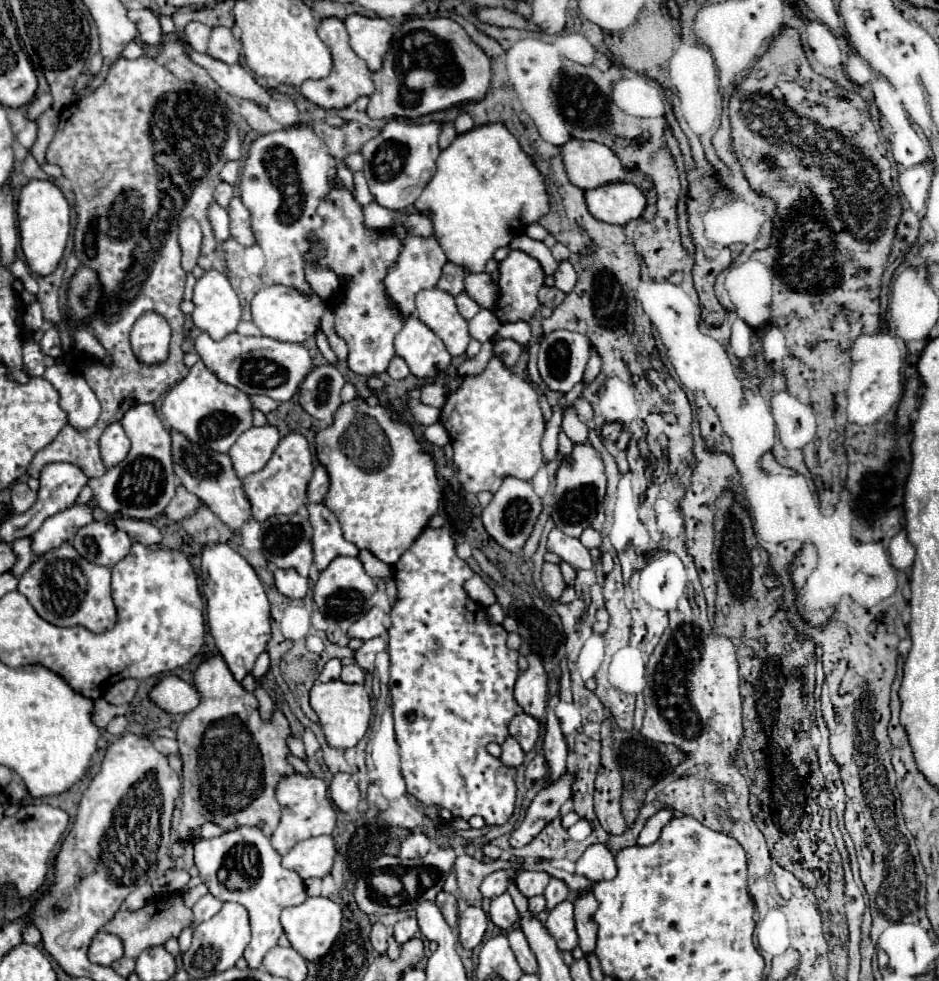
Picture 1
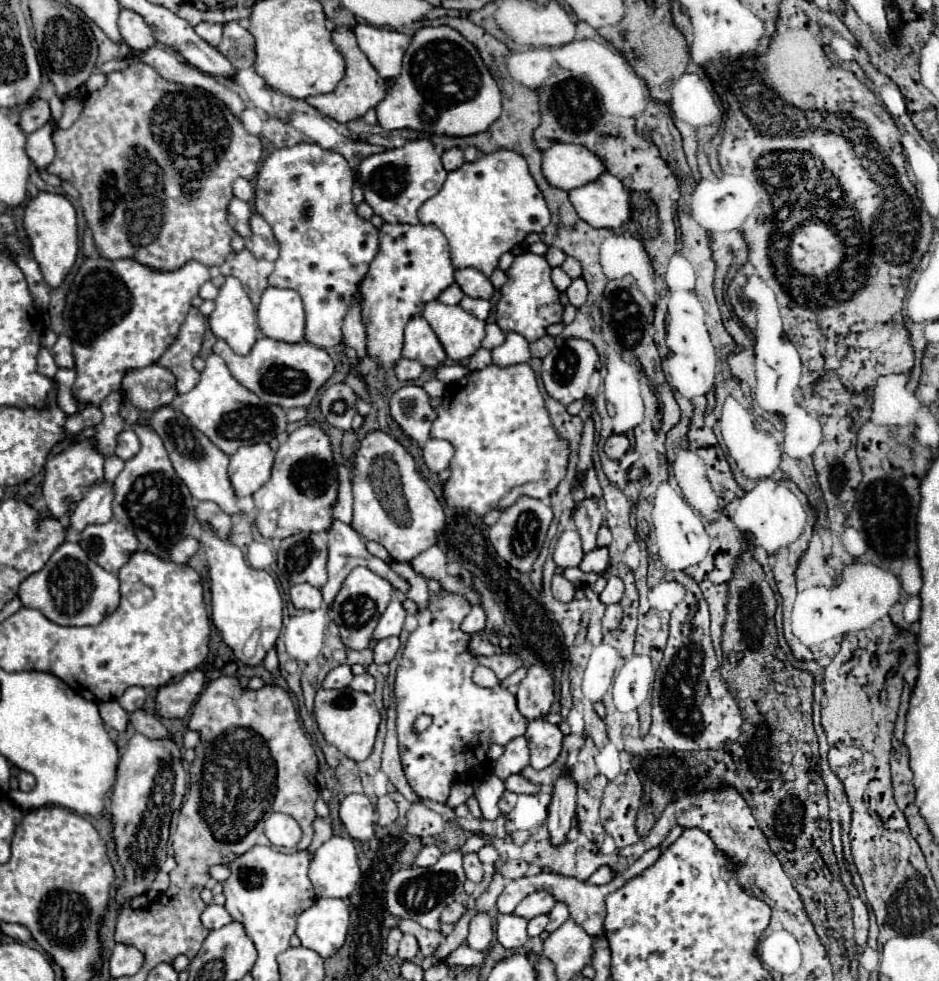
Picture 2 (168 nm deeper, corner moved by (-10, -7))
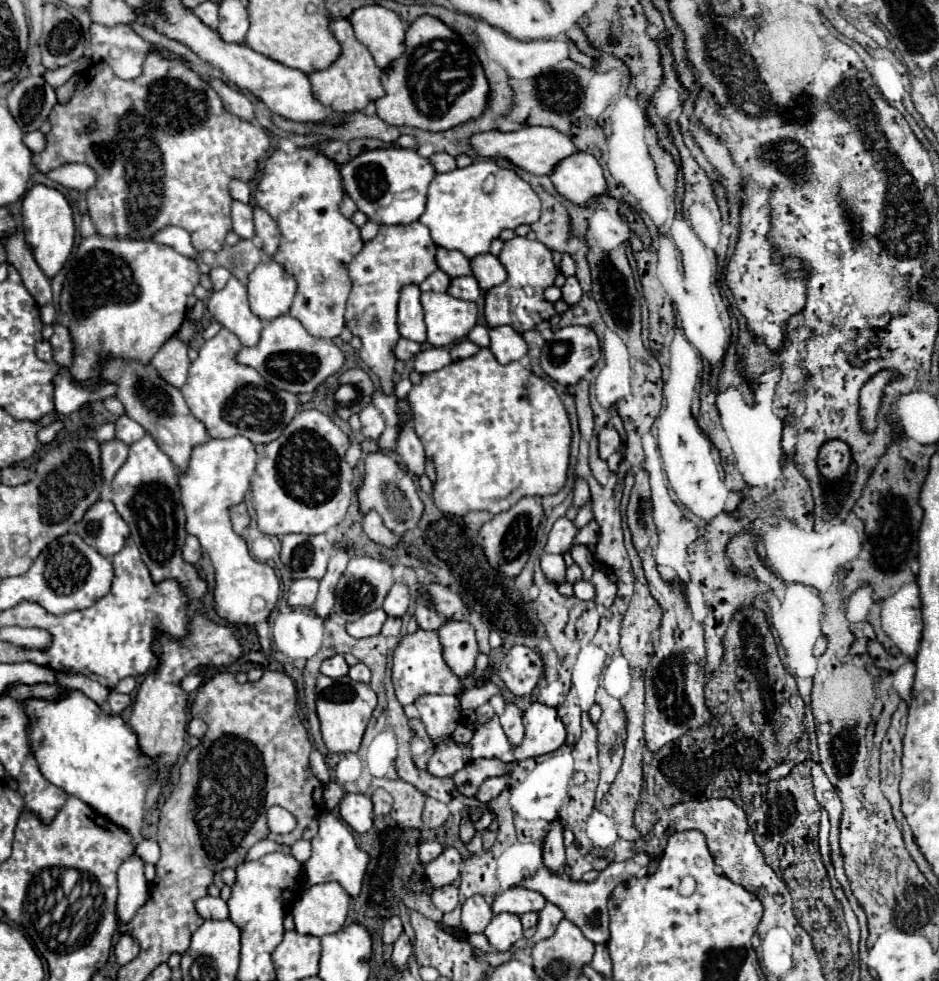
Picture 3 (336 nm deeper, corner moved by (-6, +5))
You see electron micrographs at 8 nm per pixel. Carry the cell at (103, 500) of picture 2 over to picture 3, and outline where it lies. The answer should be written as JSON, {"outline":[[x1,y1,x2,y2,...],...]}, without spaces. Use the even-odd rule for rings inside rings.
{"outline":[[110,440,100,446,100,468,102,468,102,482,112,482,116,470,126,462,128,446,118,440]]}

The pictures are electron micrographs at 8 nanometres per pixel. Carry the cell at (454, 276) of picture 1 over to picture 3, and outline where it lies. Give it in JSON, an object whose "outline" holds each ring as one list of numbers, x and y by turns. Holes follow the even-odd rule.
{"outline":[[436,270,434,274,430,274,422,284,420,290,432,290,432,292,446,292,450,286,450,276,442,270]]}

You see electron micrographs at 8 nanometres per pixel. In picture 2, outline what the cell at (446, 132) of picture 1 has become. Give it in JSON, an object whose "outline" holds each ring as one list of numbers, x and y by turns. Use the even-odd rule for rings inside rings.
{"outline":[[450,148,450,150,446,150,446,152,442,154,442,162,444,162,444,168,446,168,448,172,460,168,460,166,464,164,462,150,460,150,460,148]]}

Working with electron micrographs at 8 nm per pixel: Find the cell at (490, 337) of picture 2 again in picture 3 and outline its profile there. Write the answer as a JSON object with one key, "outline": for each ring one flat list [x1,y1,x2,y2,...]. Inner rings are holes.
{"outline":[[476,324,476,326,470,330,468,340,472,340,472,342,474,342,476,346,480,346,480,348,486,348,486,346,490,344,490,338,488,338,488,328,486,328,486,326]]}

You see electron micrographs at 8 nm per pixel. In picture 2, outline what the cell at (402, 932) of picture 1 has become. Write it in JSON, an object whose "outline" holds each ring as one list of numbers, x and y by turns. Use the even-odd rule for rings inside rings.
{"outline":[[404,934,404,938,400,940,400,948,398,948,398,958,400,960,412,960,418,954,418,942,414,936]]}

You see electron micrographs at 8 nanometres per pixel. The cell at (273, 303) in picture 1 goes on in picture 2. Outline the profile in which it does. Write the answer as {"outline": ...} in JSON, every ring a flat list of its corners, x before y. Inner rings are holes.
{"outline":[[268,286,258,304,258,326,264,336,282,342,304,340,304,308,296,290]]}

